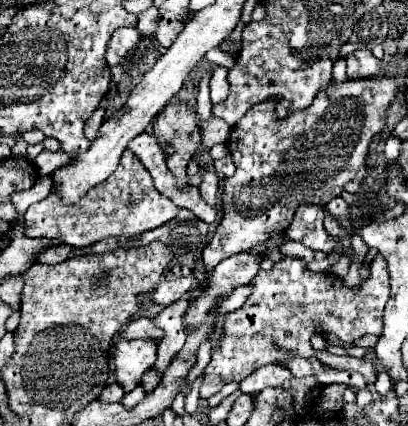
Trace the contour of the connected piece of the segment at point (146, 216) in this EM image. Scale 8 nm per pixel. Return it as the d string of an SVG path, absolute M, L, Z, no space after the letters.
M126 151L116 171L106 181L94 185L82 199L64 205L60 195L56 191L50 191L50 195L44 201L28 207L24 223L28 225L26 235L30 237L48 237L72 247L88 247L110 235L128 237L156 229L170 221L176 215L176 211L178 207L172 203L172 199L156 191L150 173L142 167L136 155Z

